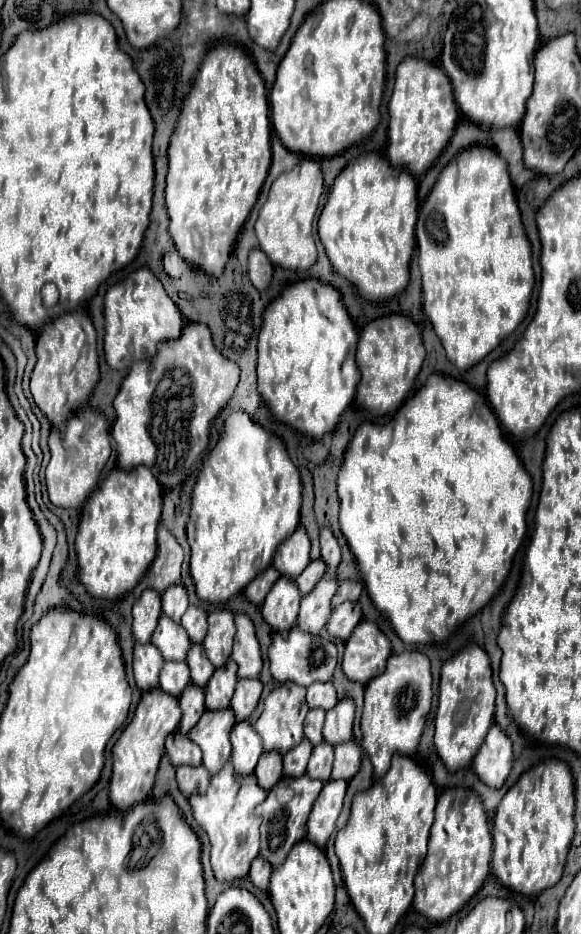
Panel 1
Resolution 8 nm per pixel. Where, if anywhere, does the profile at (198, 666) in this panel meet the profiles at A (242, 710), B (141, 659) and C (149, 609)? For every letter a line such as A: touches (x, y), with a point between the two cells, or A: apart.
A: apart
B: apart
C: apart

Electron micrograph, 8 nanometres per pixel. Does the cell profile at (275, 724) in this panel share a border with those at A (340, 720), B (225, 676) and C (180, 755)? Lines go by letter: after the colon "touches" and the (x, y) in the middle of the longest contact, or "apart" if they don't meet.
A: apart
B: apart
C: apart

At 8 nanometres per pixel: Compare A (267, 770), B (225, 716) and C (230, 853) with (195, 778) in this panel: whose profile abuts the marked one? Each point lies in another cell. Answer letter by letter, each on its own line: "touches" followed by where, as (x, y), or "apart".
A: apart
B: touches (206, 769)
C: touches (202, 793)

